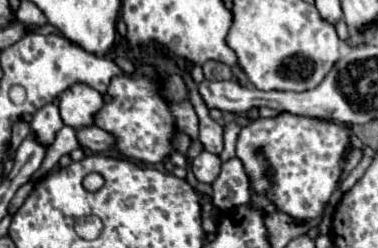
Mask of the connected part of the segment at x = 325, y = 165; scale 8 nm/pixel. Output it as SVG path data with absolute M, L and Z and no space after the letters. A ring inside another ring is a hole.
M283 111L275 117L257 117L245 125L237 137L237 157L249 175L251 191L267 197L277 207L277 211L287 213L297 221L307 221L321 217L333 191L339 187L339 177L347 161L345 151L349 147L349 137L351 131L347 123L329 123L317 117L301 117Z

